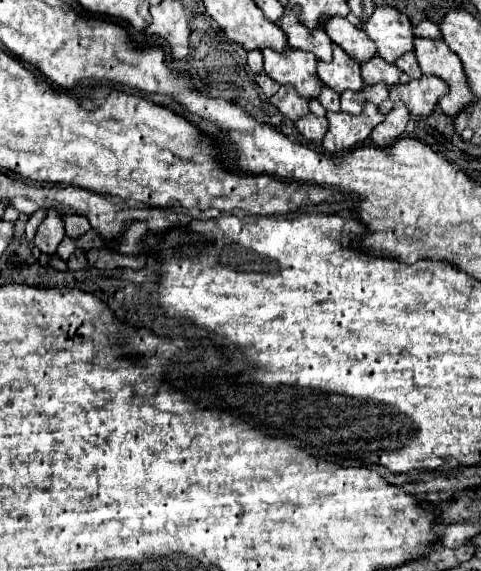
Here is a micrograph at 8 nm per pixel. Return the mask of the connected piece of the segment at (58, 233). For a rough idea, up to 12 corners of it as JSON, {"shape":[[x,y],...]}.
{"shape":[[49,210],[33,244],[43,254],[55,254],[65,236],[63,218]]}

